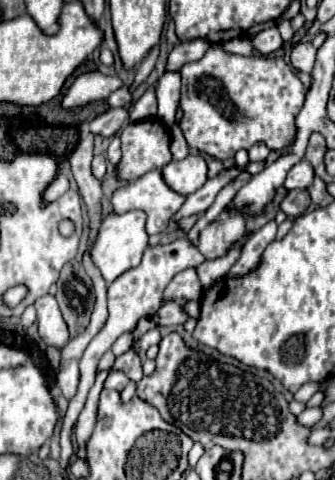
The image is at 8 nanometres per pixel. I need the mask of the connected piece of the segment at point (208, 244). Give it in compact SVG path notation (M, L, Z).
M223 210L215 222L211 222L199 236L199 252L205 260L227 256L227 252L245 234L245 218L237 212Z

